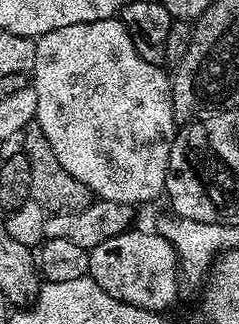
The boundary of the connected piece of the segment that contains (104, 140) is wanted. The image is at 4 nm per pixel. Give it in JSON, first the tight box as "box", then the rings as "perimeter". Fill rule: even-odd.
{"box":[32,18,176,205],"perimeter":[[[121,18],[101,19],[100,21],[88,21],[80,25],[64,25],[60,29],[52,29],[48,33],[37,36],[36,39],[36,61],[32,72],[32,86],[36,93],[36,105],[38,114],[36,116],[36,127],[39,127],[41,138],[52,145],[52,153],[56,153],[60,165],[76,181],[80,181],[87,186],[98,199],[108,201],[120,201],[138,205],[141,199],[154,199],[161,196],[166,189],[166,170],[168,169],[168,157],[170,156],[170,146],[174,140],[176,130],[176,120],[174,118],[174,106],[172,105],[172,79],[169,74],[162,72],[163,68],[157,63],[144,61],[140,53],[136,53],[136,45],[132,43],[132,37],[128,29],[122,24]]]}

